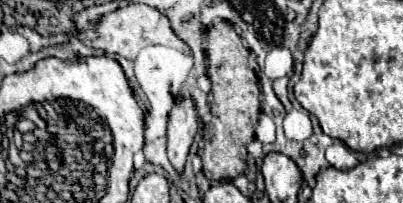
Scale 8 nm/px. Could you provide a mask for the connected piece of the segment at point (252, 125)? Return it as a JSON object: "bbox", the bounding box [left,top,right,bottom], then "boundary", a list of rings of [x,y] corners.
{"bbox":[200,21,260,181],"boundary":[[[228,21],[212,23],[206,33],[206,55],[210,59],[206,75],[212,83],[212,121],[204,127],[204,147],[200,153],[202,173],[210,181],[236,179],[246,169],[246,145],[254,139],[260,113],[260,85],[256,73],[248,67],[248,49]]]}

